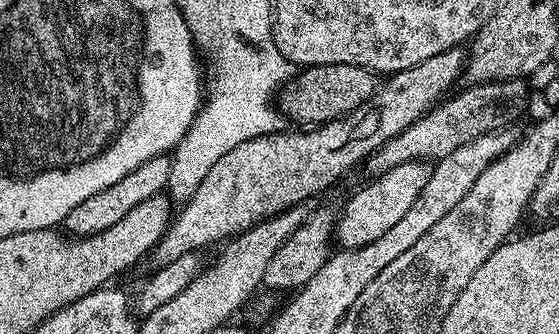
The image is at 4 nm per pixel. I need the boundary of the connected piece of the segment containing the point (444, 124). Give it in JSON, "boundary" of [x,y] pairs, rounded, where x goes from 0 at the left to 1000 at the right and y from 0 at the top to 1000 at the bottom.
{"boundary":[[[907,234],[896,246],[837,251],[832,254],[832,269],[818,266],[807,287],[796,290],[792,302],[775,317],[764,341],[741,359],[733,383],[712,395],[712,407],[696,416],[660,464],[655,476],[660,524],[689,521],[698,515],[698,503],[712,503],[712,491],[796,473],[816,443],[826,443],[826,431],[855,419],[855,407],[914,380],[918,374],[914,365],[937,329],[937,290],[945,281],[945,251],[934,234]]]}

